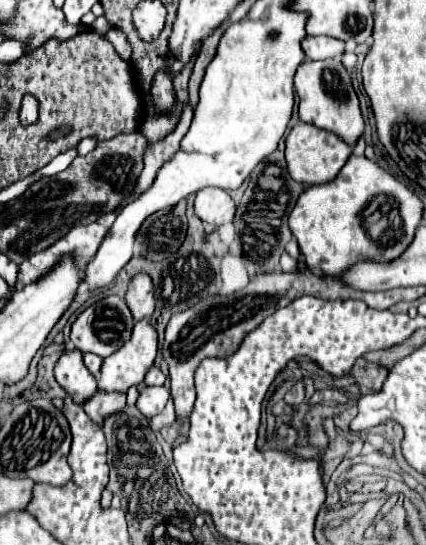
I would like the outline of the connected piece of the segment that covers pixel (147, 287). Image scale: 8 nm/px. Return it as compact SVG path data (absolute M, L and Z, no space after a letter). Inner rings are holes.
M136 274L126 290L126 302L128 308L132 310L134 320L142 320L142 318L150 318L156 306L156 298L154 298L154 284L152 278L148 274Z

